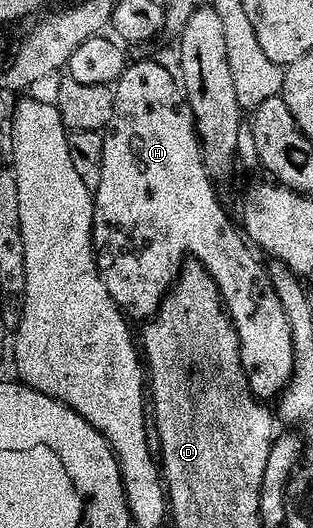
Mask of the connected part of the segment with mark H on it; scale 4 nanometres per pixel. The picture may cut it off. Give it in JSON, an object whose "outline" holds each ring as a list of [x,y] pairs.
{"outline":[[[148,58],[132,63],[114,85],[113,91],[115,113],[103,137],[103,181],[93,193],[93,238],[99,262],[99,277],[105,282],[105,290],[109,290],[113,302],[128,321],[146,322],[159,313],[159,307],[163,305],[167,293],[175,287],[185,261],[190,258],[200,264],[211,275],[213,282],[217,282],[223,303],[227,306],[231,321],[235,323],[251,393],[260,402],[271,402],[267,400],[274,401],[282,397],[295,369],[293,330],[289,330],[289,320],[270,280],[268,269],[264,262],[262,264],[258,260],[260,257],[253,251],[236,221],[234,224],[227,217],[227,212],[211,185],[213,177],[207,171],[207,163],[203,161],[203,146],[199,143],[199,133],[195,130],[195,116],[187,104],[181,84],[174,80],[162,63]]]}

